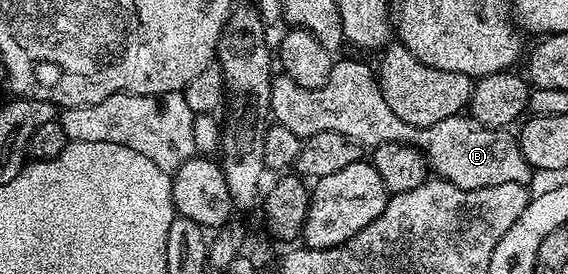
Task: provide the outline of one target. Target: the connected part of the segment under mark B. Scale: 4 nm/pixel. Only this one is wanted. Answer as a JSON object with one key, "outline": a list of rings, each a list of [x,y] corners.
{"outline":[[[339,60],[332,63],[329,78],[319,88],[297,86],[293,78],[276,75],[271,82],[271,110],[274,123],[293,130],[301,138],[318,132],[345,134],[364,149],[373,150],[382,144],[411,144],[427,159],[428,169],[438,179],[465,190],[485,186],[501,186],[505,182],[530,185],[533,169],[525,162],[521,146],[510,131],[498,128],[480,128],[470,115],[441,118],[433,126],[414,128],[397,118],[381,94],[377,72],[363,60]]]}

